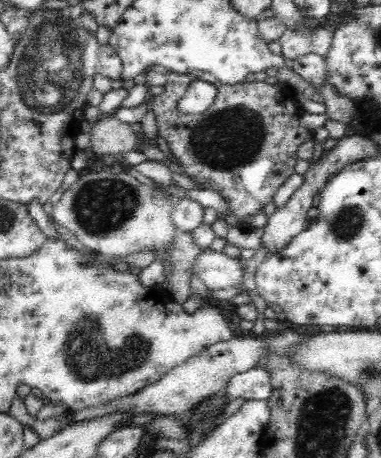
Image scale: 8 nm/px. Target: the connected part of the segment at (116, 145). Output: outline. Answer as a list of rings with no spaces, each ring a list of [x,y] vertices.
[[[114,115],[94,122],[89,134],[90,148],[100,158],[137,150],[137,134],[130,124],[118,121]]]

